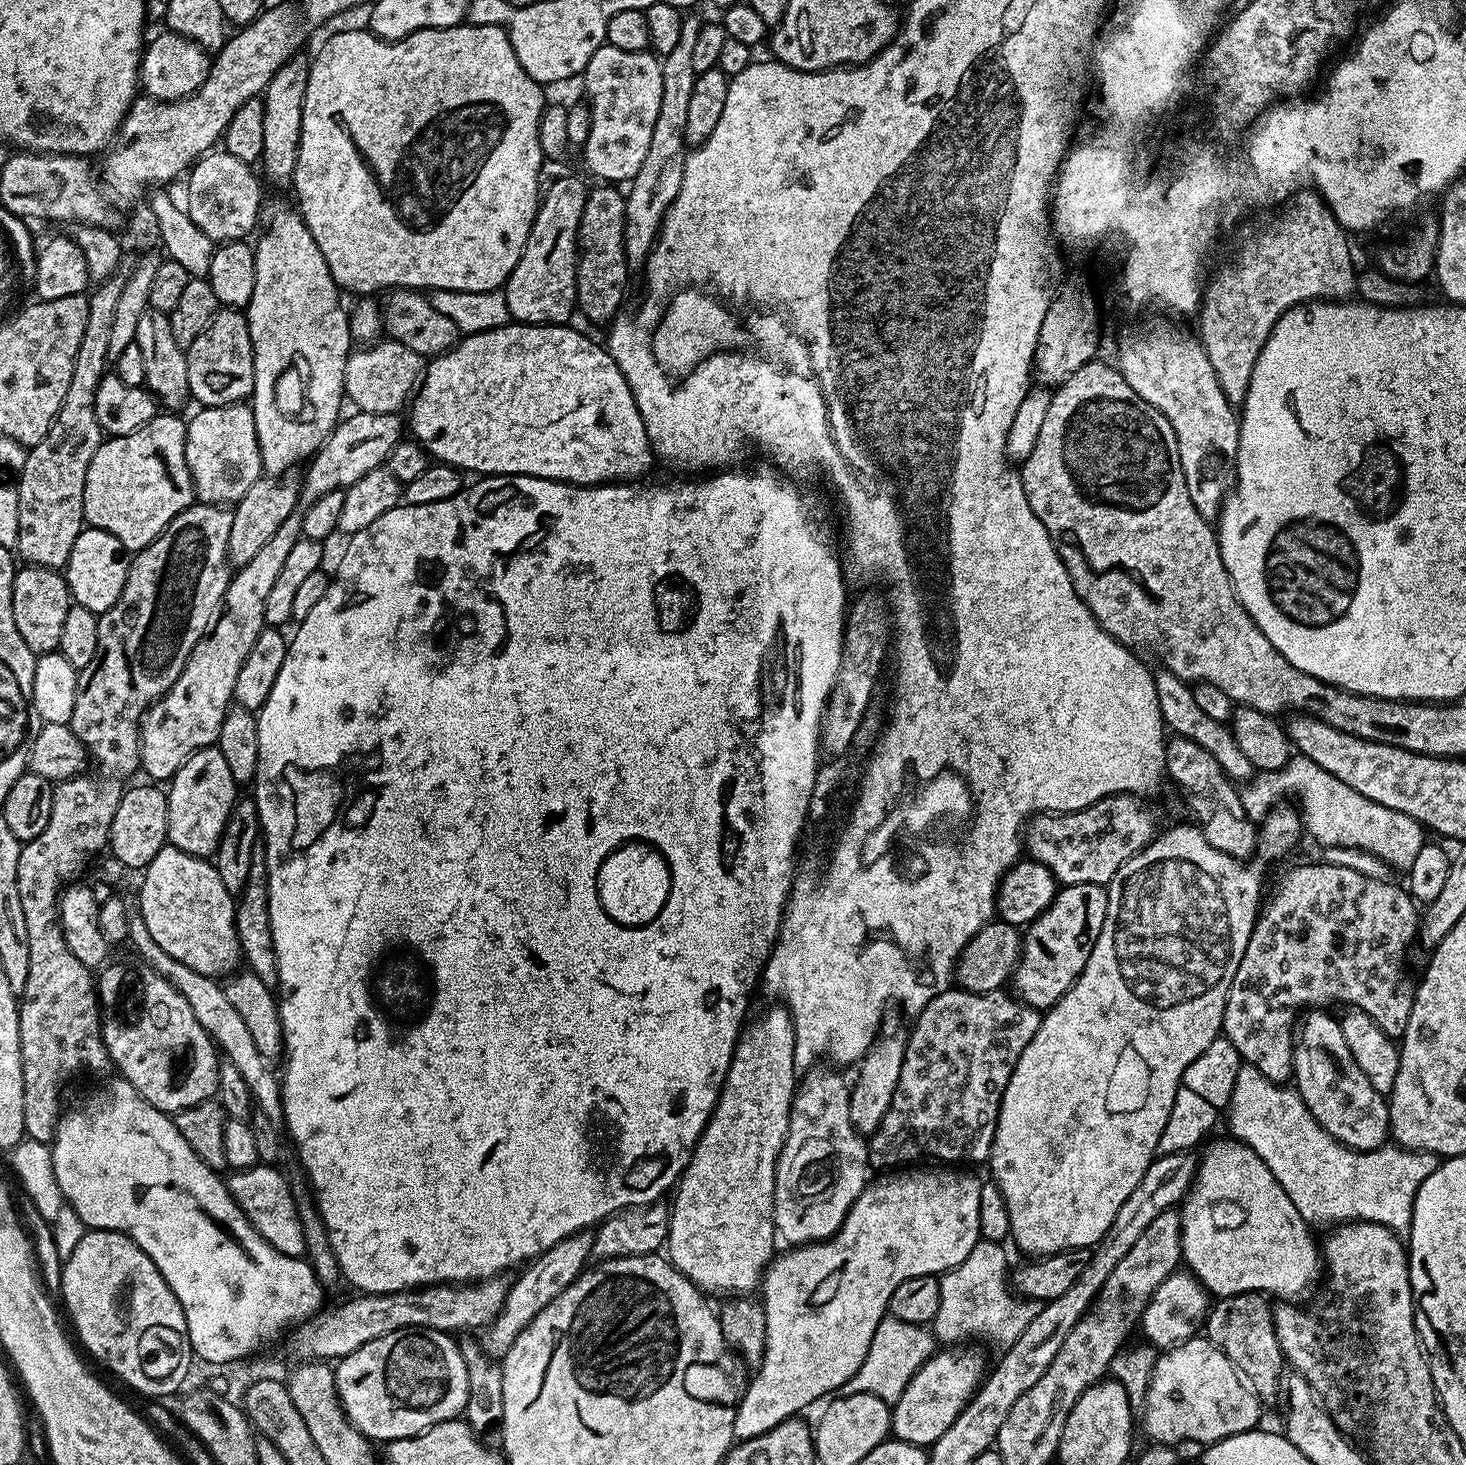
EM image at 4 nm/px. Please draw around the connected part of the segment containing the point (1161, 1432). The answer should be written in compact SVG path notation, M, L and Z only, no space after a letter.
M1193 1338L1182 1342L1181 1344L1175 1344L1173 1348L1161 1351L1156 1357L1156 1365L1152 1371L1152 1377L1150 1378L1150 1390L1146 1394L1146 1402L1142 1409L1142 1415L1144 1415L1144 1432L1149 1436L1152 1444L1163 1444L1171 1446L1179 1446L1183 1440L1193 1440L1194 1443L1200 1444L1199 1446L1207 1446L1209 1444L1216 1444L1219 1440L1225 1440L1231 1436L1237 1436L1243 1432L1253 1431L1257 1427L1256 1424L1260 1420L1260 1407L1262 1407L1262 1401L1247 1383L1242 1382L1242 1377L1237 1372L1236 1367L1230 1362L1230 1358L1223 1352L1221 1348L1215 1348L1212 1343L1206 1338Z

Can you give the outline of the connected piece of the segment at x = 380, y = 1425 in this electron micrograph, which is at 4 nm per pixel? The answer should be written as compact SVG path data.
M406 1328L394 1330L380 1338L374 1338L359 1346L349 1356L338 1360L336 1373L336 1397L344 1413L361 1434L373 1442L387 1442L398 1438L410 1438L426 1431L438 1422L457 1419L468 1401L468 1375L466 1362L460 1353L460 1344L452 1341L447 1331L430 1328Z

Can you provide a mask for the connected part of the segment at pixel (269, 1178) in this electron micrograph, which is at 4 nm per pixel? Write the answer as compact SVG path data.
M257 1162L250 1168L233 1171L232 1177L227 1177L226 1180L228 1192L234 1198L236 1205L242 1210L242 1214L246 1214L246 1218L254 1226L254 1230L258 1230L258 1234L262 1234L262 1238L266 1238L266 1242L270 1242L270 1246L274 1246L274 1250L278 1250L287 1256L303 1257L306 1252L306 1237L301 1220L295 1212L295 1200L288 1185L288 1177L284 1172L280 1173L280 1170L279 1167L271 1164Z

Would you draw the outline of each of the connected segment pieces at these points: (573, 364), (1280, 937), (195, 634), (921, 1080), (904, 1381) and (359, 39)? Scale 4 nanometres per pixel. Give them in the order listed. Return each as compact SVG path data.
M509 322L494 330L473 332L465 335L449 352L431 357L424 379L420 381L411 401L412 413L406 416L410 425L411 439L421 444L433 461L460 469L461 473L480 472L481 477L489 476L533 476L543 480L562 480L565 484L611 484L613 482L636 482L640 475L651 466L654 453L646 426L642 426L642 414L634 402L634 394L618 370L618 362L608 353L603 343L595 344L588 336L575 332L572 326L549 326L547 324L522 324Z
M1318 862L1290 869L1277 882L1276 889L1269 896L1267 893L1246 954L1242 954L1242 962L1232 979L1222 1025L1223 1035L1237 1048L1241 1061L1255 1066L1267 1080L1284 1084L1287 1076L1289 1079L1293 1075L1294 1025L1298 1013L1309 1006L1316 1010L1327 1009L1327 1004L1357 1008L1370 1014L1388 1036L1403 1037L1414 995L1413 981L1408 981L1404 973L1404 955L1412 940L1414 944L1417 939L1421 913L1417 901L1401 885L1400 889L1391 882L1388 878L1367 877L1346 866Z
M194 502L184 512L180 512L168 523L166 529L159 538L150 542L141 552L135 553L131 557L128 566L128 577L126 586L122 586L122 594L110 610L99 613L98 616L98 650L94 650L94 658L90 658L90 663L86 667L79 669L76 674L76 693L74 694L74 714L72 715L71 728L74 734L84 743L87 748L87 755L100 763L100 772L97 776L88 776L81 774L75 779L61 780L54 787L54 806L50 809L50 823L46 825L46 830L38 834L38 838L27 841L20 849L18 858L18 898L22 898L22 914L26 914L26 938L30 938L30 974L26 978L26 990L22 993L20 1005L20 1049L22 1050L22 1070L24 1071L24 1093L22 1094L22 1118L24 1119L24 1134L27 1139L37 1140L38 1142L51 1145L55 1134L58 1117L61 1115L60 1108L60 1087L67 1082L71 1076L79 1074L83 1068L89 1068L92 1072L104 1072L110 1068L108 1051L104 1045L104 1037L100 1035L100 1021L102 1019L102 1009L98 999L98 988L94 983L93 969L86 967L70 950L66 944L64 931L60 925L60 894L62 889L73 883L76 876L84 868L84 863L88 860L88 852L100 852L109 847L108 842L108 825L110 823L110 800L108 804L108 776L113 776L116 780L124 780L132 771L140 768L140 721L144 719L149 708L166 695L170 686L182 674L194 646L204 637L205 632L212 627L223 603L224 595L228 589L230 579L230 565L228 562L228 539L230 538L230 522L232 521L232 508L221 506L219 504L201 504Z
M949 990L938 994L921 1012L915 1017L916 1025L913 1026L912 1032L907 1033L907 1044L905 1046L905 1057L902 1058L902 1070L898 1077L898 1086L894 1090L893 1101L890 1102L889 1109L886 1110L878 1130L867 1137L868 1145L868 1162L876 1170L892 1170L897 1166L908 1166L919 1156L933 1156L936 1162L960 1162L956 1160L984 1160L987 1161L992 1154L992 1143L996 1133L996 1123L998 1114L1002 1106L1002 1098L1006 1094L1006 1086L1010 1082L1010 1074L1014 1074L1014 1066L1018 1066L1018 1058L1022 1058L1022 1050L1030 1046L1030 1038L1038 1034L1042 1016L1035 1008L1025 1004L1023 1000L1007 991L999 992L965 992L963 990Z
M886 1316L874 1332L874 1339L867 1351L866 1361L859 1367L858 1374L837 1389L837 1395L850 1397L851 1394L870 1393L882 1398L889 1404L895 1404L914 1374L936 1350L936 1340L929 1329L923 1325L904 1323Z
M456 24L453 28L423 28L401 40L381 40L370 30L364 32L336 32L320 48L320 53L311 57L308 66L308 81L306 82L306 102L302 106L302 138L298 146L298 162L296 163L296 200L298 211L304 225L310 230L314 242L318 242L318 250L322 250L322 258L326 266L330 266L330 274L334 278L336 287L356 294L376 294L379 288L395 290L397 288L411 288L413 290L454 290L455 292L495 292L503 289L507 284L514 266L518 266L518 258L522 258L522 250L530 238L532 223L540 209L542 199L542 183L540 184L540 167L546 164L546 157L542 146L538 142L538 122L542 118L546 107L544 100L545 89L526 70L522 70L522 62L518 62L518 54L514 54L514 46L510 46L508 29L499 24Z

